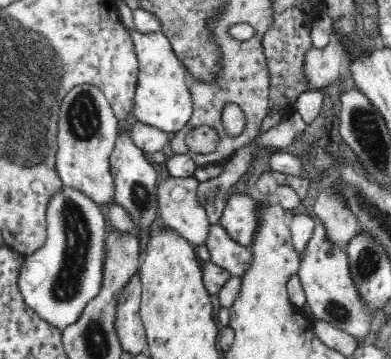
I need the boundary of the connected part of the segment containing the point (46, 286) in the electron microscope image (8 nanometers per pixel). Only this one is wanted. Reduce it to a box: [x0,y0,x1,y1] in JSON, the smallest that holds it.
[16,188,106,330]

